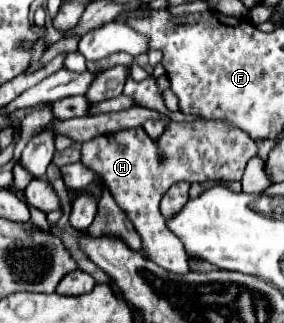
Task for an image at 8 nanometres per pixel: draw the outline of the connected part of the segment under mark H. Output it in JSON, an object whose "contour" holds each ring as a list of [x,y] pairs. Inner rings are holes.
{"contour":[[[208,119],[180,121],[180,123],[170,121],[158,143],[154,143],[142,127],[122,129],[122,133],[108,133],[106,137],[94,137],[94,141],[82,143],[82,163],[88,169],[92,169],[98,179],[104,181],[104,185],[108,187],[114,201],[126,211],[126,215],[130,217],[130,221],[134,223],[136,231],[140,233],[140,237],[144,241],[144,249],[146,249],[144,253],[148,253],[146,257],[172,273],[188,273],[188,255],[182,249],[182,241],[178,241],[178,237],[174,237],[174,233],[170,233],[164,225],[164,217],[158,209],[162,195],[178,181],[188,181],[188,183],[194,183],[194,181],[240,181],[246,163],[256,153],[258,153],[258,143],[254,139],[250,139],[248,133],[244,133],[242,129],[236,129],[236,125],[230,125],[230,121],[208,121]],[[160,153],[166,153],[168,159],[160,161]]]}

